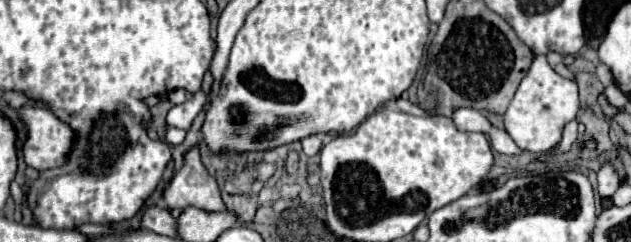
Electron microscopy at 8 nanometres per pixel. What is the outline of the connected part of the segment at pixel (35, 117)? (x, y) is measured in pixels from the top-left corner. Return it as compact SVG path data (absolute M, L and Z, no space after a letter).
M21 106L19 118L27 130L23 144L25 162L35 170L61 166L73 144L73 130L49 110L37 106Z

